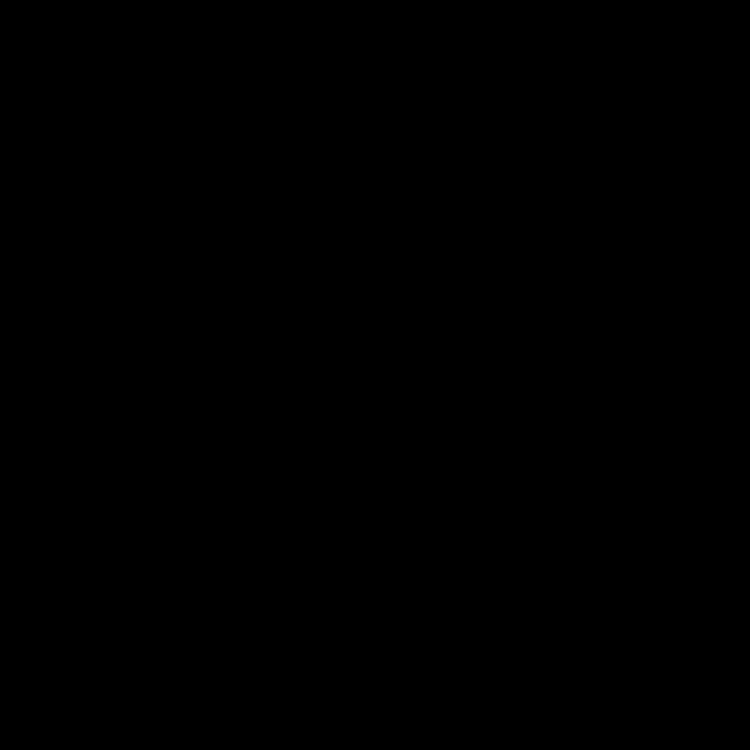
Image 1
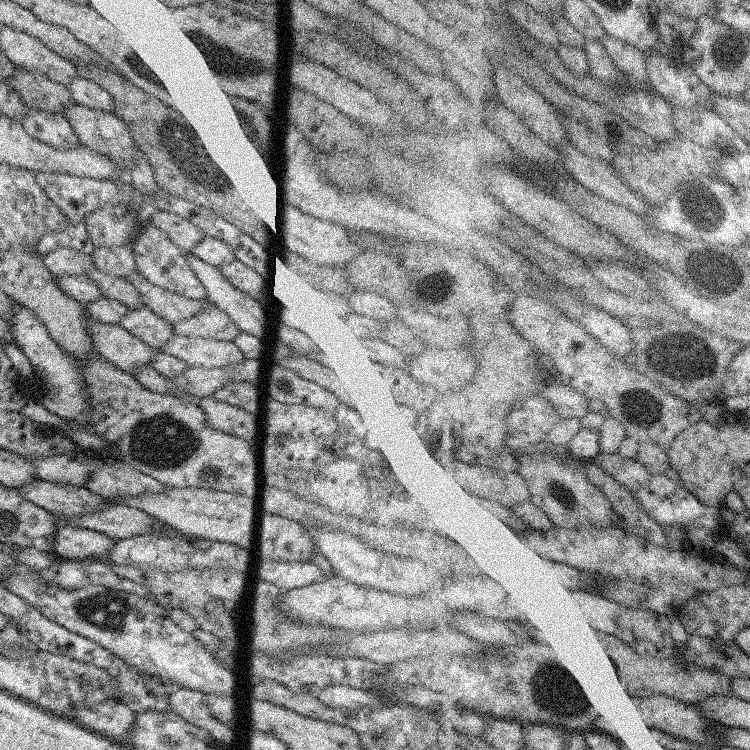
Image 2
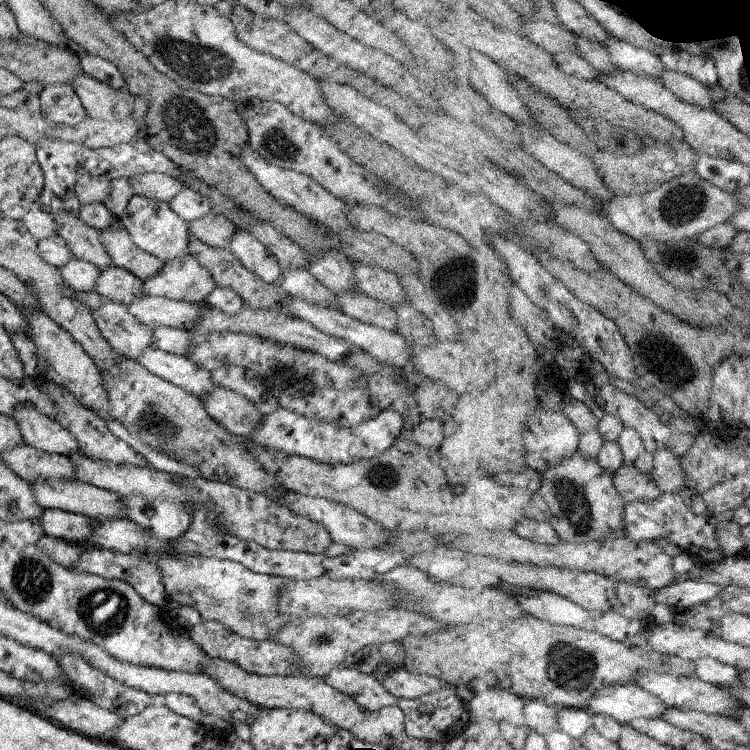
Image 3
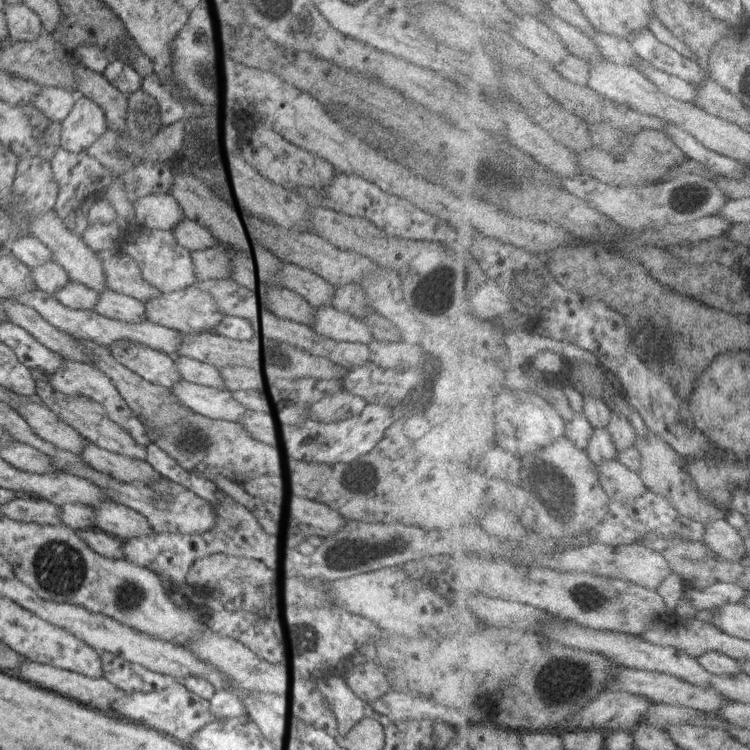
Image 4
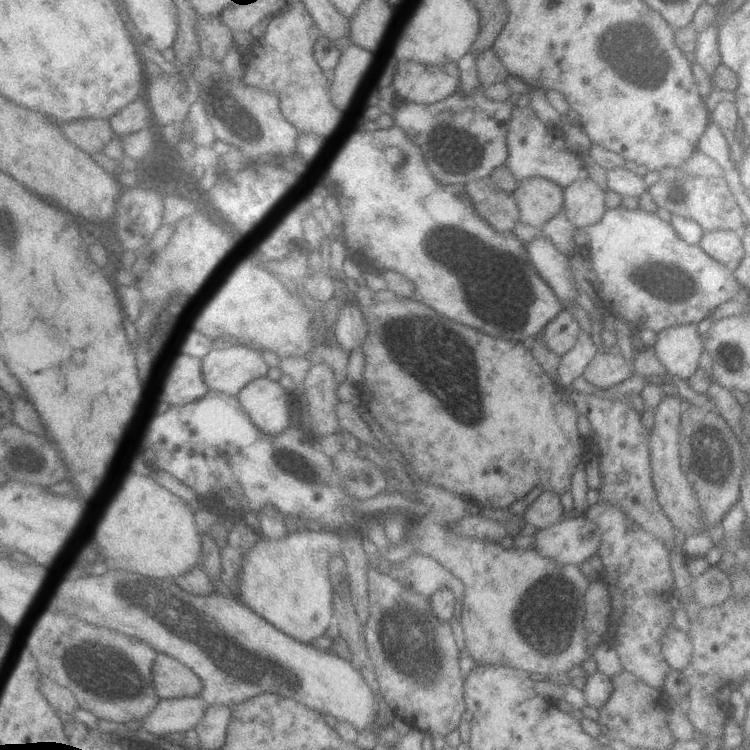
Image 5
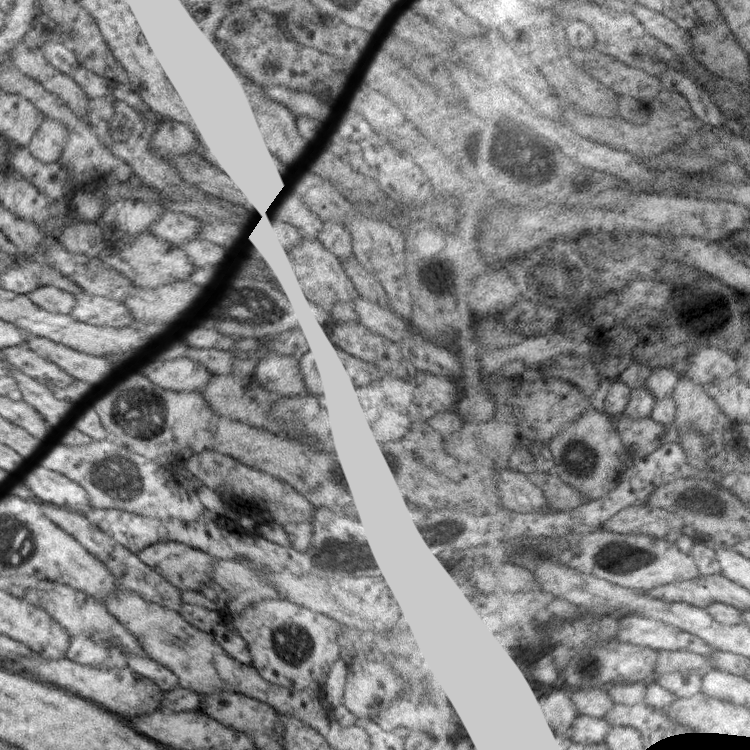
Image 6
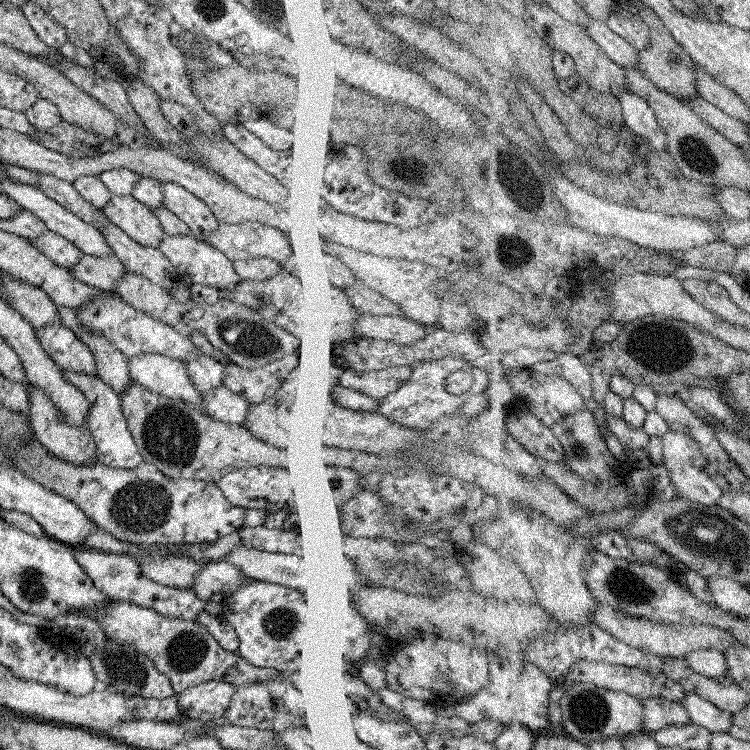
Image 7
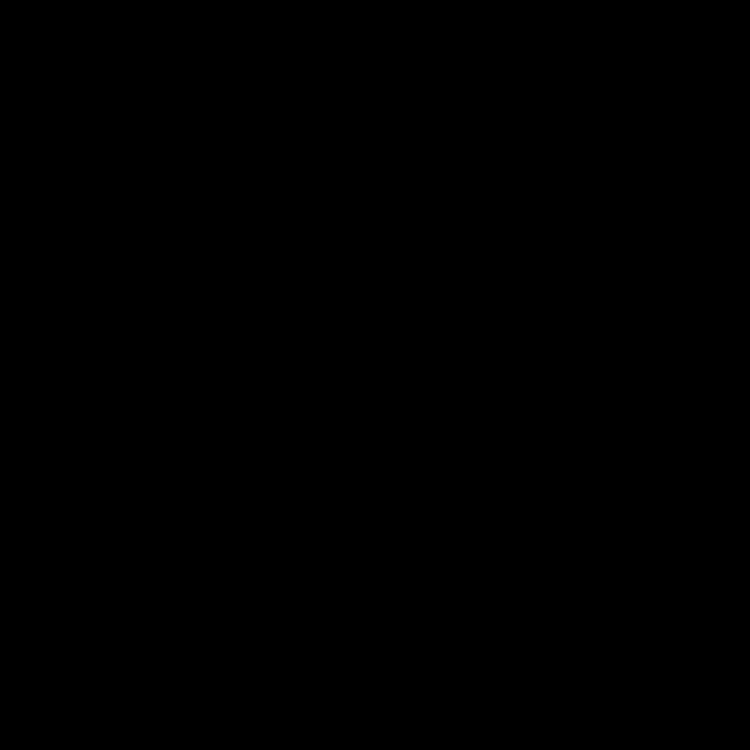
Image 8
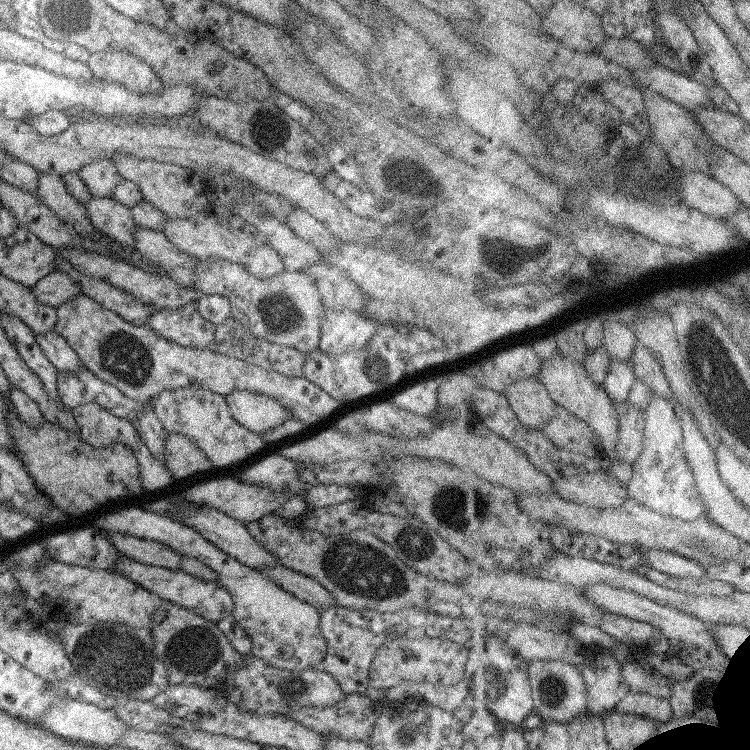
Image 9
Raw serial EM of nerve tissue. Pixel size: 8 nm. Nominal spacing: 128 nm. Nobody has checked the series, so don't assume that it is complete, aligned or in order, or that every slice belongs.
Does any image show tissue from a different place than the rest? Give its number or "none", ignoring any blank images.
5

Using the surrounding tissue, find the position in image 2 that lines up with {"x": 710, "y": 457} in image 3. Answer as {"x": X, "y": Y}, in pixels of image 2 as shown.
{"x": 698, "y": 436}

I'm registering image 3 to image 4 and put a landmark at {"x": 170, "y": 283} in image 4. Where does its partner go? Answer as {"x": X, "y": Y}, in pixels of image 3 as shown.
{"x": 160, "y": 245}

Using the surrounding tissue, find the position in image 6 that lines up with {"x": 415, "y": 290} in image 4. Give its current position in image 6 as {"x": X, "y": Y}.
{"x": 414, "y": 270}

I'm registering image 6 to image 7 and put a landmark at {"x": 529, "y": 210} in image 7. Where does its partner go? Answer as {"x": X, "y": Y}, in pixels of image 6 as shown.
{"x": 527, "y": 179}

